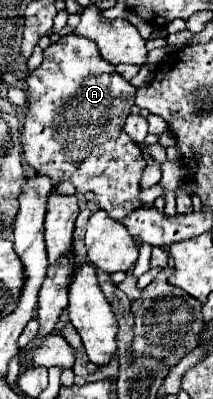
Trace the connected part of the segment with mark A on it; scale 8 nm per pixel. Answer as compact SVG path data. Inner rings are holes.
M77 34L59 38L59 42L45 50L43 64L33 70L25 84L29 98L29 112L21 132L25 160L35 172L49 176L53 184L71 180L77 188L81 206L73 230L73 258L61 258L61 262L49 264L45 282L39 290L37 322L41 324L39 338L43 338L51 334L63 308L67 308L69 274L73 274L69 262L87 262L83 236L89 216L101 208L113 220L119 220L141 208L139 180L147 162L139 144L123 130L129 108L135 104L137 90L115 72L113 64L101 58L97 44L89 38ZM85 192L93 192L95 202L85 200Z

